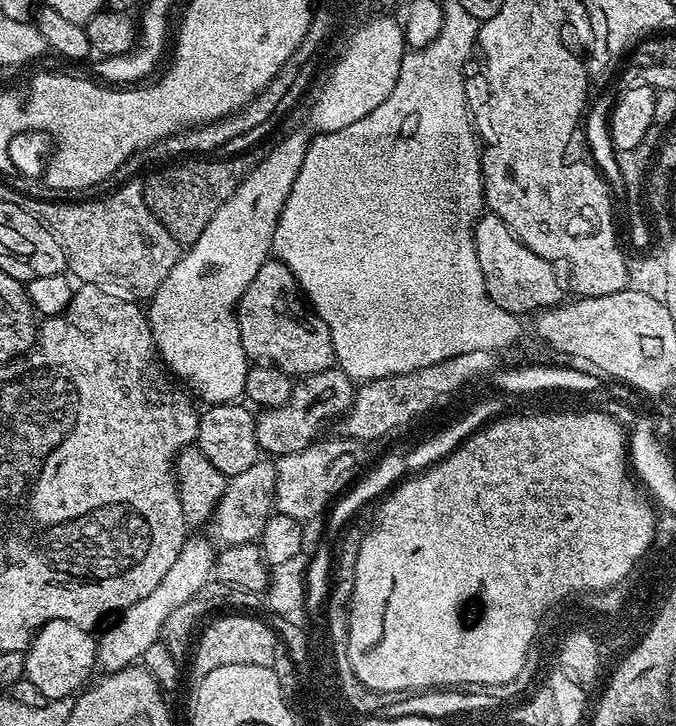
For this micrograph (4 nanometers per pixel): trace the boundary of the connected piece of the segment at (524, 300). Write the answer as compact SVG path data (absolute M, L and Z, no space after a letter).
M491 214L481 215L474 225L474 235L478 266L482 270L488 296L498 306L502 306L502 310L517 314L536 314L561 303L562 280L561 277L560 280L556 277L557 269L552 261L534 254L534 250L521 244L512 230L504 225L502 218Z

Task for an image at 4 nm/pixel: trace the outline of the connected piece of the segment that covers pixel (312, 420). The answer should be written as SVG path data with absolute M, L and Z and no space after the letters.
M339 366L303 377L293 383L290 398L277 408L263 409L255 417L257 446L261 453L279 458L306 450L321 435L327 420L335 421L348 411L354 395L354 381Z

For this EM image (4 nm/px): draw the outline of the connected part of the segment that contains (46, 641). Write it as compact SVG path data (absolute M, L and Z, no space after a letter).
M51 620L36 631L36 637L28 645L25 655L24 675L30 682L34 682L34 686L38 686L45 701L61 700L67 696L75 697L89 683L88 675L91 674L92 668L94 672L97 667L96 646L98 640L95 635L92 635L93 633L89 629L74 626L74 622L66 622L65 620Z

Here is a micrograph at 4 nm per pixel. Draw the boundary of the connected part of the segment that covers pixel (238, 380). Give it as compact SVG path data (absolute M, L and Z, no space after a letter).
M292 132L285 140L278 141L265 156L261 155L238 190L234 190L234 194L230 194L230 198L218 206L214 219L208 224L208 232L200 238L200 244L195 244L194 250L166 274L165 280L147 301L148 325L159 359L166 365L167 371L181 385L186 386L189 393L197 397L200 395L205 405L231 404L244 395L250 361L240 342L239 324L236 321L237 304L251 280L258 274L260 265L269 259L272 235L282 214L282 206L292 189L293 180L302 166L308 141L307 135Z

